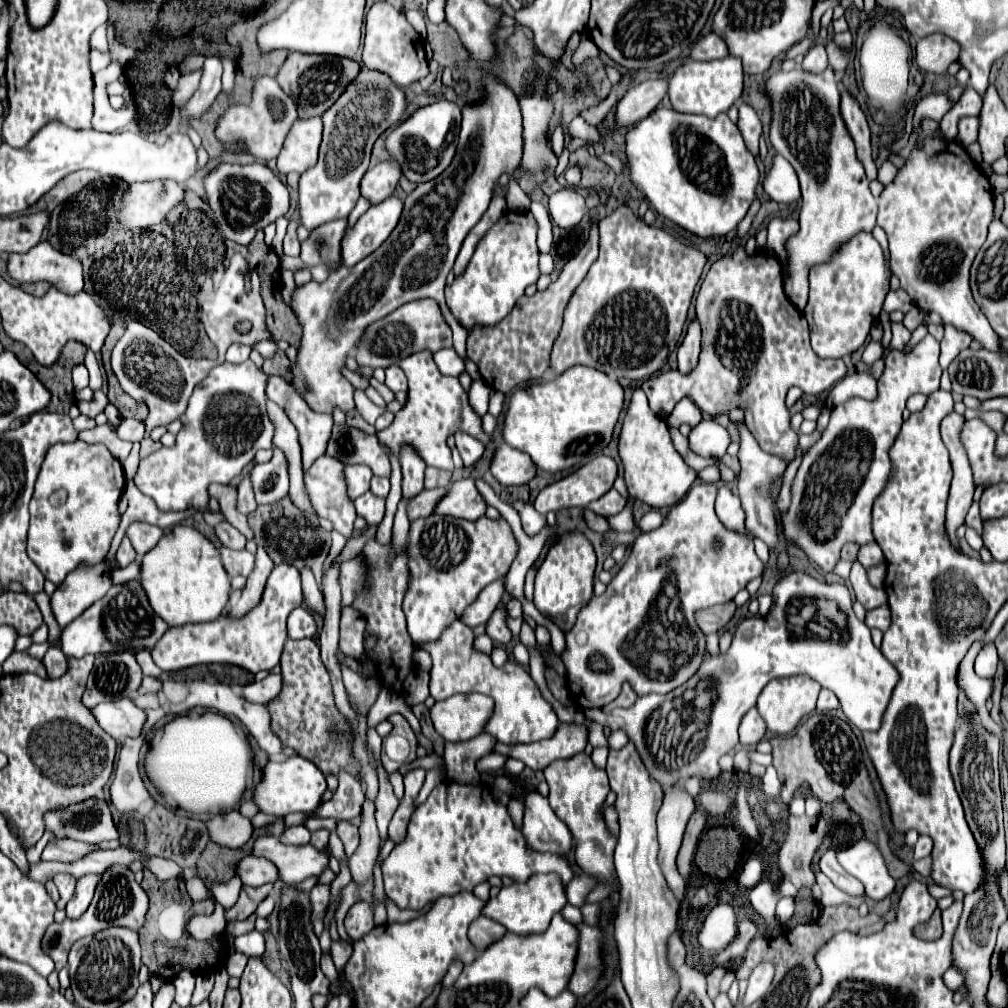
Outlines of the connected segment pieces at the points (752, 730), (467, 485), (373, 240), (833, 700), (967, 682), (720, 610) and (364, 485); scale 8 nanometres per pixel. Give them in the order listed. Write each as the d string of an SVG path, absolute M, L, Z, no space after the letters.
M751 708L751 710L743 716L741 726L739 726L741 744L743 744L743 746L755 746L761 738L765 738L765 734L767 734L765 720L759 716L757 708Z
M473 478L457 480L447 488L447 494L437 502L433 514L441 516L455 516L465 520L477 520L485 514L485 500L475 488Z
M391 196L371 206L343 238L343 266L355 266L365 256L375 252L397 226L403 202Z
M821 690L819 700L817 700L817 712L829 712L829 710L837 710L839 708L839 700L831 690Z
M975 640L975 644L969 648L967 656L963 658L961 662L961 668L959 668L959 688L963 694L967 694L967 698L977 706L977 712L985 724L985 728L989 728L989 732L993 732L995 736L1001 738L1001 728L999 724L995 724L989 716L989 710L985 708L985 700L991 696L993 692L993 680L991 678L979 678L975 672L973 672L973 660L977 656L977 652L983 648L983 640Z
M727 602L727 604L721 604L721 606L713 606L713 608L699 610L699 612L695 614L697 626L701 628L703 634L719 632L719 630L733 618L735 608L737 608L737 606L735 606L733 602Z
M357 464L357 466L345 466L343 476L345 476L345 484L347 484L347 496L351 500L355 500L357 496L361 496L369 490L369 480L371 480L373 472L369 468Z

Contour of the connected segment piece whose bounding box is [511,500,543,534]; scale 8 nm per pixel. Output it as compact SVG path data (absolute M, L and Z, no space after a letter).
M515 500L511 506L519 512L525 534L537 534L537 532L543 528L543 516L535 512L533 504L523 502L523 500Z

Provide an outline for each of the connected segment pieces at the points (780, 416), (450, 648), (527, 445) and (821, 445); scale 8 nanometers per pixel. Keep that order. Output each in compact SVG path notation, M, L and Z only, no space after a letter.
M741 246L731 256L723 256L721 260L713 262L697 294L697 318L703 328L703 346L697 366L687 375L682 375L676 369L645 380L641 388L649 398L649 406L653 412L663 410L665 414L671 414L683 396L691 398L699 408L707 408L707 402L721 402L719 408L729 408L729 402L733 406L741 406L745 408L745 424L759 442L761 450L779 456L789 464L795 458L799 436L797 432L789 432L789 410L785 404L787 390L797 386L807 395L819 395L845 377L845 363L833 358L823 360L813 352L809 344L807 320L799 320L799 312L795 312L793 304L787 300L783 292L781 262L769 252L747 256L745 248Z
M455 620L453 624L449 624L449 628L443 630L439 640L419 644L419 648L427 650L433 658L431 696L435 700L445 700L453 694L467 694L467 692L479 692L491 696L495 706L483 730L503 744L537 742L553 736L553 732L559 726L559 718L553 712L551 704L539 694L539 688L529 676L529 672L513 660L509 660L501 668L495 668L487 654L473 650L473 638L475 636L471 628Z
M573 366L551 382L517 388L509 398L501 436L509 446L527 452L539 470L563 472L587 464L607 446L621 406L623 388L617 380L589 366Z
M927 334L909 354L903 354L899 350L891 350L885 358L885 370L877 382L877 398L875 400L863 400L863 398L851 398L845 404L839 404L831 410L829 426L825 428L821 440L803 456L803 462L799 466L799 472L791 486L791 508L789 514L783 516L787 538L795 542L823 572L831 572L835 564L839 562L839 552L845 542L857 542L867 544L873 540L871 532L871 508L875 498L885 490L893 462L889 458L889 450L901 430L903 424L903 410L909 396L917 392L933 392L933 388L939 388L941 378L941 366L939 366L939 342Z

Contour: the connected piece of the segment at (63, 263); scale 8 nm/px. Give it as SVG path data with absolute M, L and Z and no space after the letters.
M49 242L33 246L27 254L11 254L7 270L17 282L47 280L69 294L77 294L83 288L81 262L65 252L55 250Z

